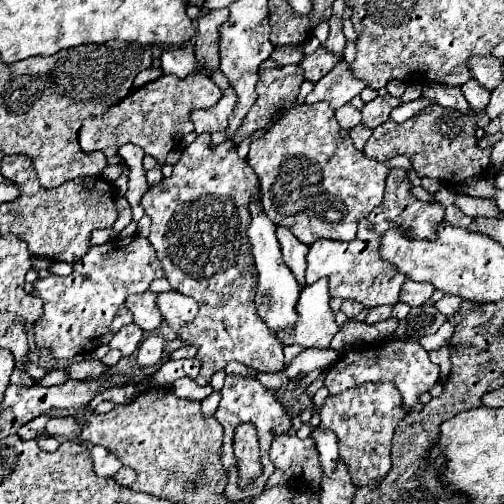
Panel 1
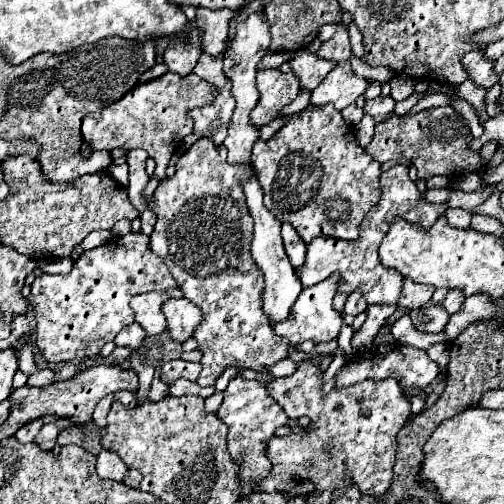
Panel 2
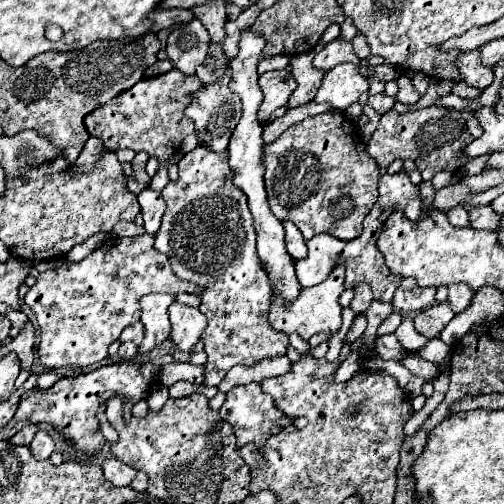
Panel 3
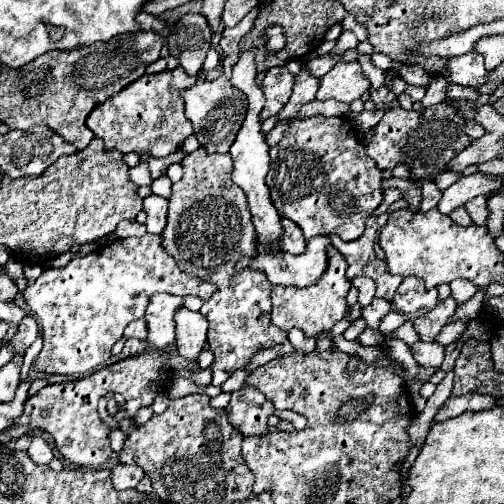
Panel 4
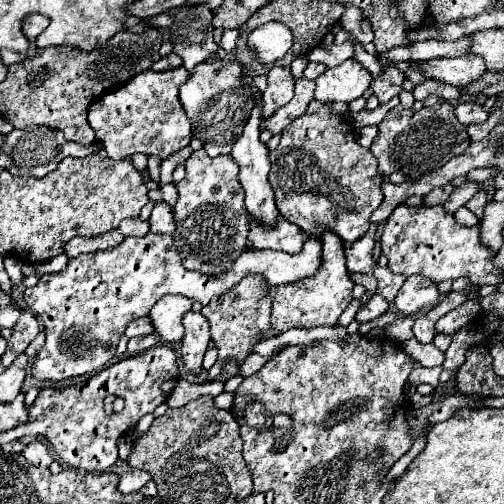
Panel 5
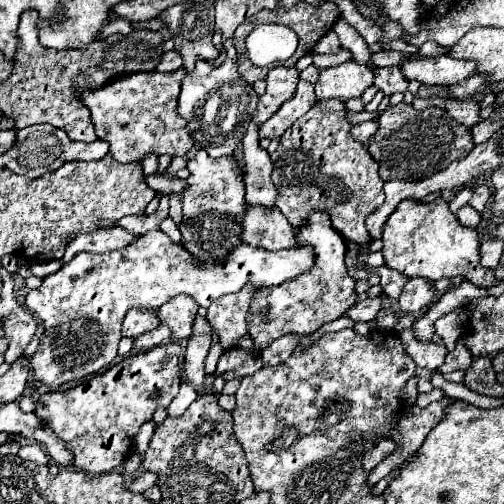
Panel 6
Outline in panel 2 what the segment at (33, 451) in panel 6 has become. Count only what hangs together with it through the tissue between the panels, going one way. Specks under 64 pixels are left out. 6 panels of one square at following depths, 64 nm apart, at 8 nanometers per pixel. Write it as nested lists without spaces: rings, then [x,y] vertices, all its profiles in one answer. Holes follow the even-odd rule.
[[[44,424],[42,430],[34,438],[34,444],[38,444],[42,450],[52,450],[54,444],[56,444],[56,426]]]

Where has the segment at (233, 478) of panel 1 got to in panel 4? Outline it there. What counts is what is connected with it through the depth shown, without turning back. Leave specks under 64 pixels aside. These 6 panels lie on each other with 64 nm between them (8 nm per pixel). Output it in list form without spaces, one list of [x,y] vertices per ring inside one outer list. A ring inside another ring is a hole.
[[[242,388],[232,394],[226,412],[228,420],[232,420],[232,424],[242,432],[242,436],[248,436],[268,432],[268,420],[274,414],[274,408],[260,390]]]

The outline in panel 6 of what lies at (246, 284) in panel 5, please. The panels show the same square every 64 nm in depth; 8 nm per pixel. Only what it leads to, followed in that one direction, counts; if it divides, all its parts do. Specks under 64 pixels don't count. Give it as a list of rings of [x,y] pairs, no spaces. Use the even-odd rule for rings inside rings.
[[[242,288],[236,294],[228,294],[220,300],[216,300],[208,308],[208,322],[212,330],[218,334],[220,344],[230,350],[236,346],[236,340],[242,338],[248,330],[246,316],[250,312],[250,300],[252,300],[254,288]]]

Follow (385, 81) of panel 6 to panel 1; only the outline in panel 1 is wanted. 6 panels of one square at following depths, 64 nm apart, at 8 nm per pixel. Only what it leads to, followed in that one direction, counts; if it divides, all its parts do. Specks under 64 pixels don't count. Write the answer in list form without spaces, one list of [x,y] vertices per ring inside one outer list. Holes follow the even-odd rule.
[[[384,96],[384,98],[374,98],[372,102],[364,104],[362,108],[362,122],[368,126],[368,128],[376,128],[383,122],[386,122],[390,118],[390,112],[392,108],[396,108],[400,104],[398,98],[392,98],[392,96]]]

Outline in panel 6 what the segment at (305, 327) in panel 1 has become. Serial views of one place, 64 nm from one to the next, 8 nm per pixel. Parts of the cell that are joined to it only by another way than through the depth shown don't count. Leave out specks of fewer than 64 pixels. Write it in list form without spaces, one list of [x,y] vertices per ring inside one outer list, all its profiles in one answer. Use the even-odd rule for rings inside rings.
[[[314,210],[308,216],[308,222],[296,232],[298,246],[312,246],[314,250],[314,266],[300,276],[286,280],[274,288],[260,288],[252,297],[252,312],[248,312],[248,334],[254,340],[254,348],[261,350],[280,336],[298,334],[306,336],[316,332],[322,324],[332,322],[342,316],[344,308],[356,302],[356,280],[348,276],[344,254],[346,240],[332,228],[330,216],[322,210]]]

